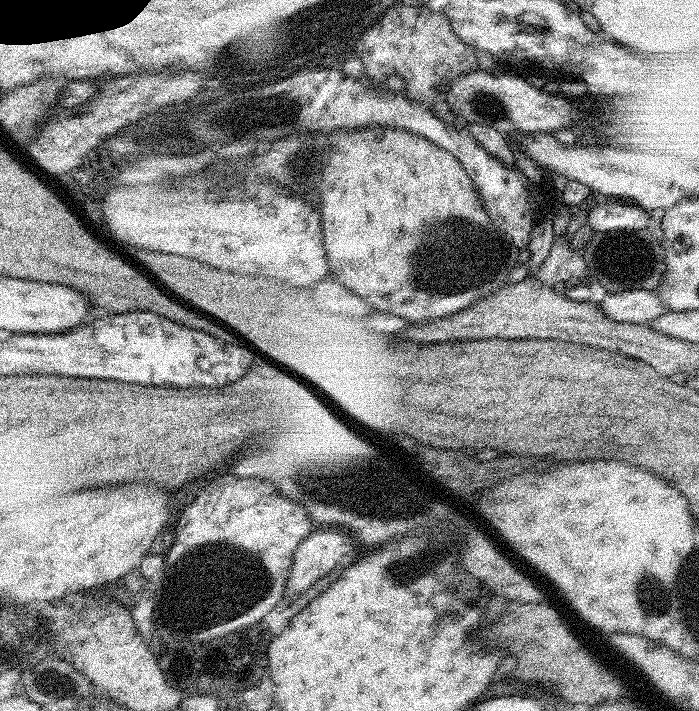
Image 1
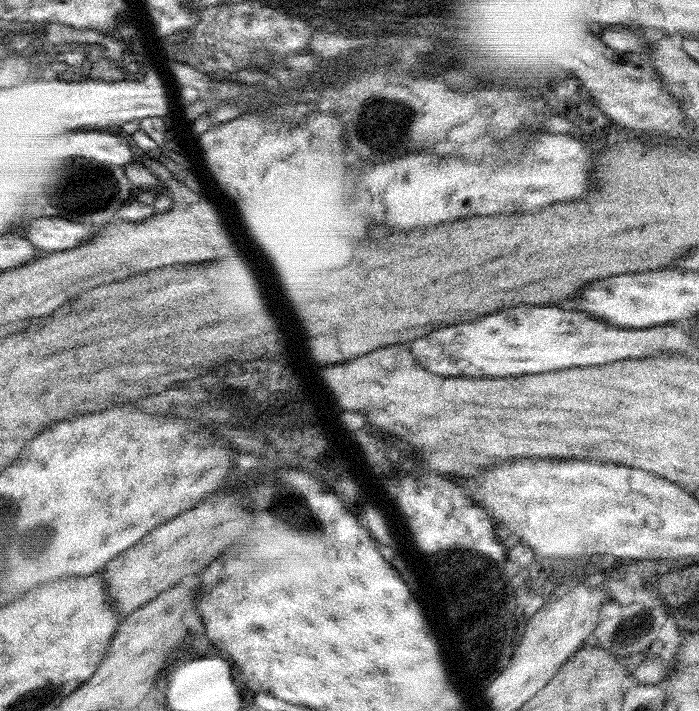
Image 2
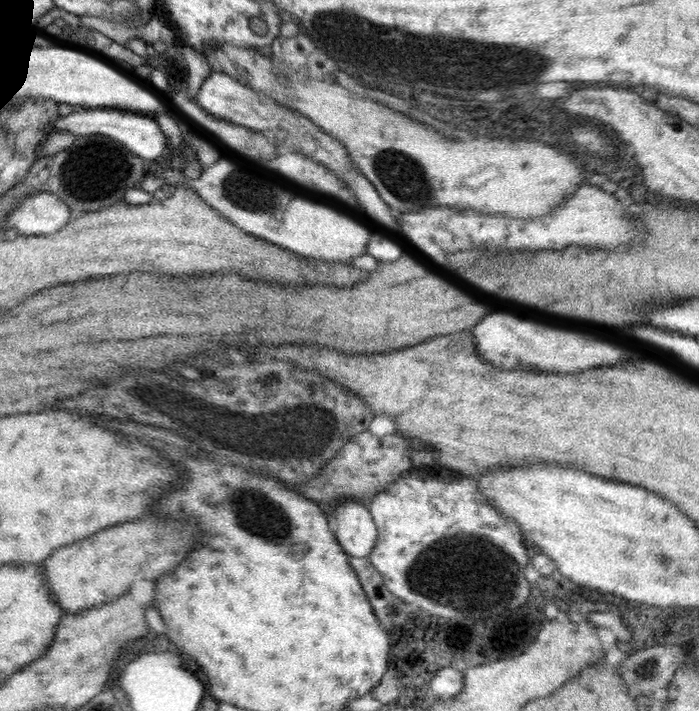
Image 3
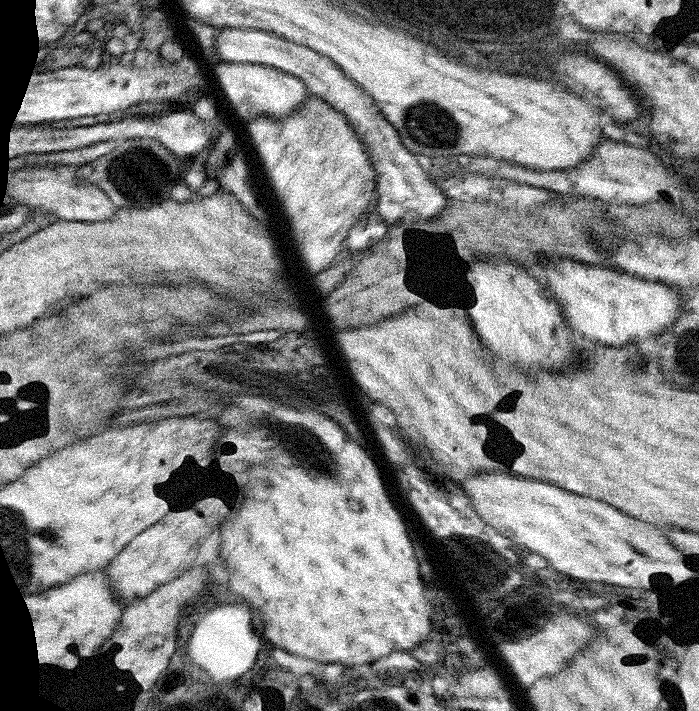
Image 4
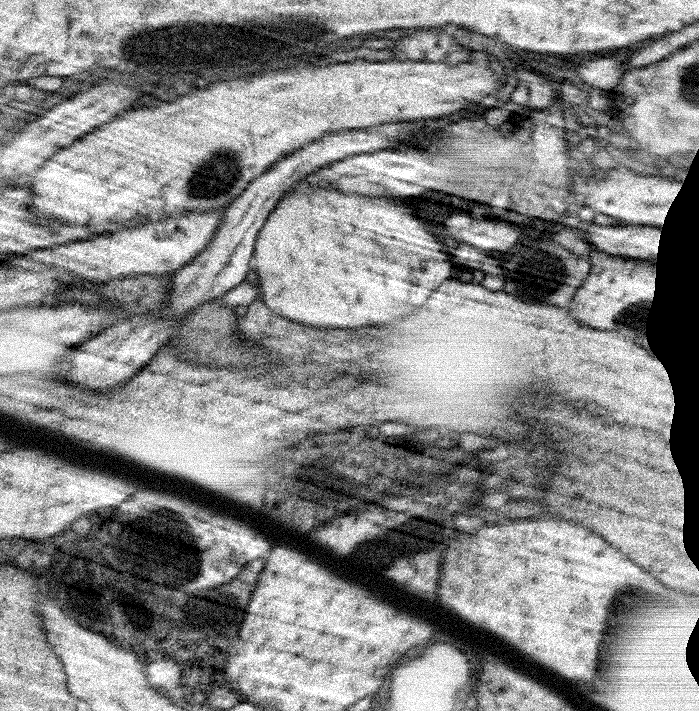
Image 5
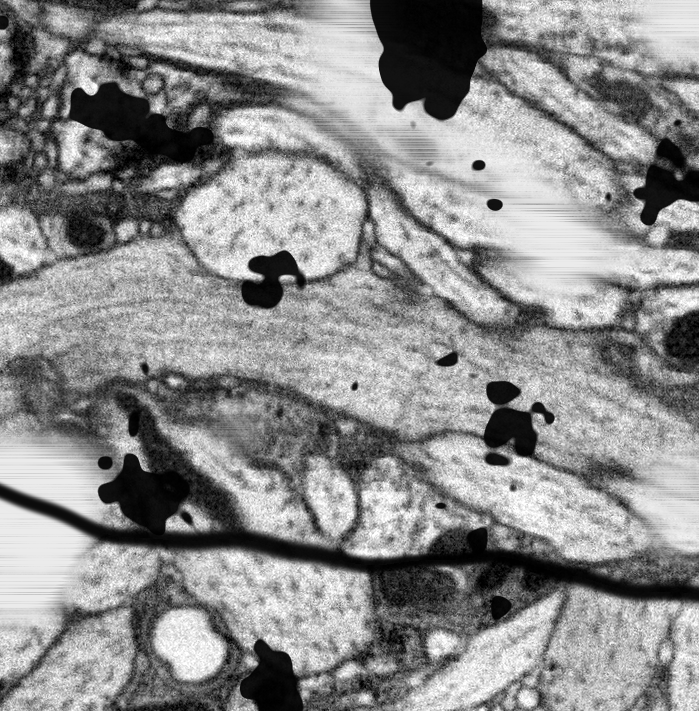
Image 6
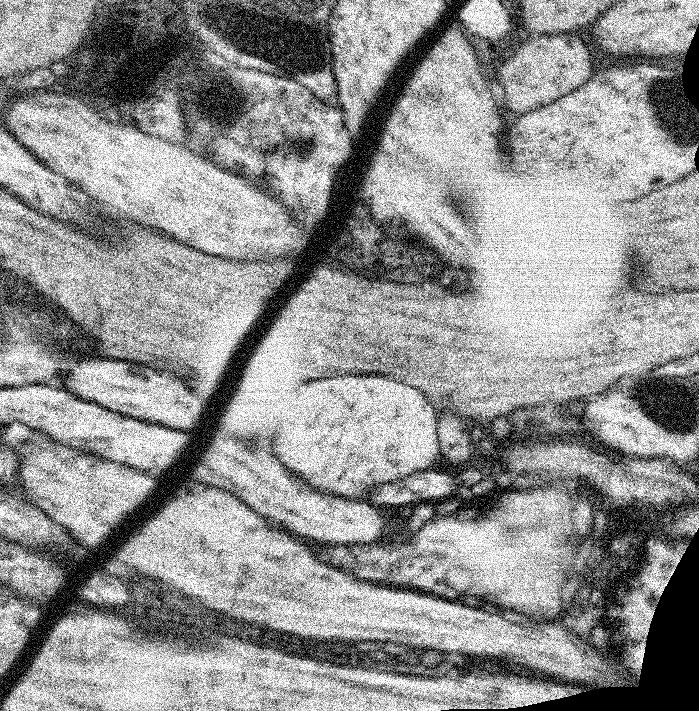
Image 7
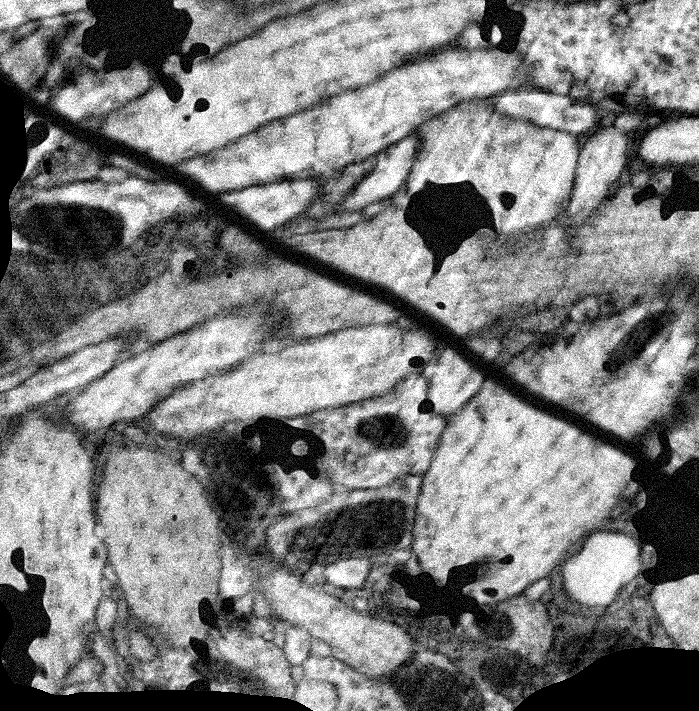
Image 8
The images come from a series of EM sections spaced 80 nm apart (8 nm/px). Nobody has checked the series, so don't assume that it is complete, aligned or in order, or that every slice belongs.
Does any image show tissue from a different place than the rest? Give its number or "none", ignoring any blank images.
none

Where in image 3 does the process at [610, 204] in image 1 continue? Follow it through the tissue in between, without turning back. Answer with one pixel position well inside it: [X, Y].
[142, 138]

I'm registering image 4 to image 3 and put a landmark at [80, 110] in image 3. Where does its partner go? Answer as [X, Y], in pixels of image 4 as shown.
[108, 121]

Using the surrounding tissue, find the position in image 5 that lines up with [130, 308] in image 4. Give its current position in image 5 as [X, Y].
[529, 404]

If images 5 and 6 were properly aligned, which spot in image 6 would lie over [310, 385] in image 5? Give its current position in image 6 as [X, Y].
[301, 339]

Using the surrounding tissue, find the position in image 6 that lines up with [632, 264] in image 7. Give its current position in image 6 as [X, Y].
[2, 406]

